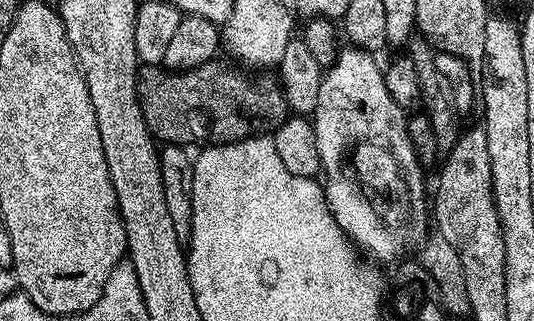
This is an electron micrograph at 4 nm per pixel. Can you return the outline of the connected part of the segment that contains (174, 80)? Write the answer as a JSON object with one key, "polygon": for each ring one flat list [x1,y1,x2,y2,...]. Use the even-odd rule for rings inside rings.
{"polygon":[[212,60,191,70,168,70,159,64,138,67,135,91,152,138,184,148,191,148,194,142,239,142,243,138,274,132,287,121,287,98,274,77,259,78,254,82,238,70,238,65,219,61]]}

